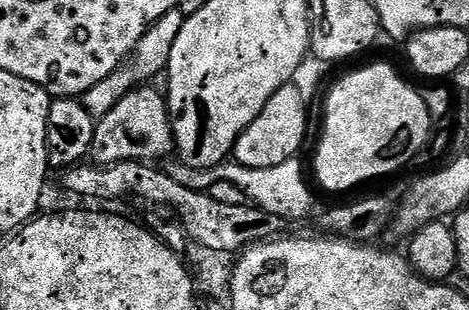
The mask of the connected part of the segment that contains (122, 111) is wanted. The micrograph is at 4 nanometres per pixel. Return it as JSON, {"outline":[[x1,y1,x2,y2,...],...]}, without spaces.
{"outline":[[150,85,133,89,104,118,95,124,95,135,89,155,97,166,112,166,118,162,141,162,166,159,174,151,175,137,171,127,171,114,167,111,167,99,162,93,150,90]]}

